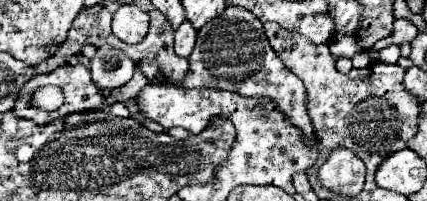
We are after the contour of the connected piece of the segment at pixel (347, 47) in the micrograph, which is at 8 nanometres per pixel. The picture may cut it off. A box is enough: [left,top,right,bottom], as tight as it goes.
[330,33,364,57]

